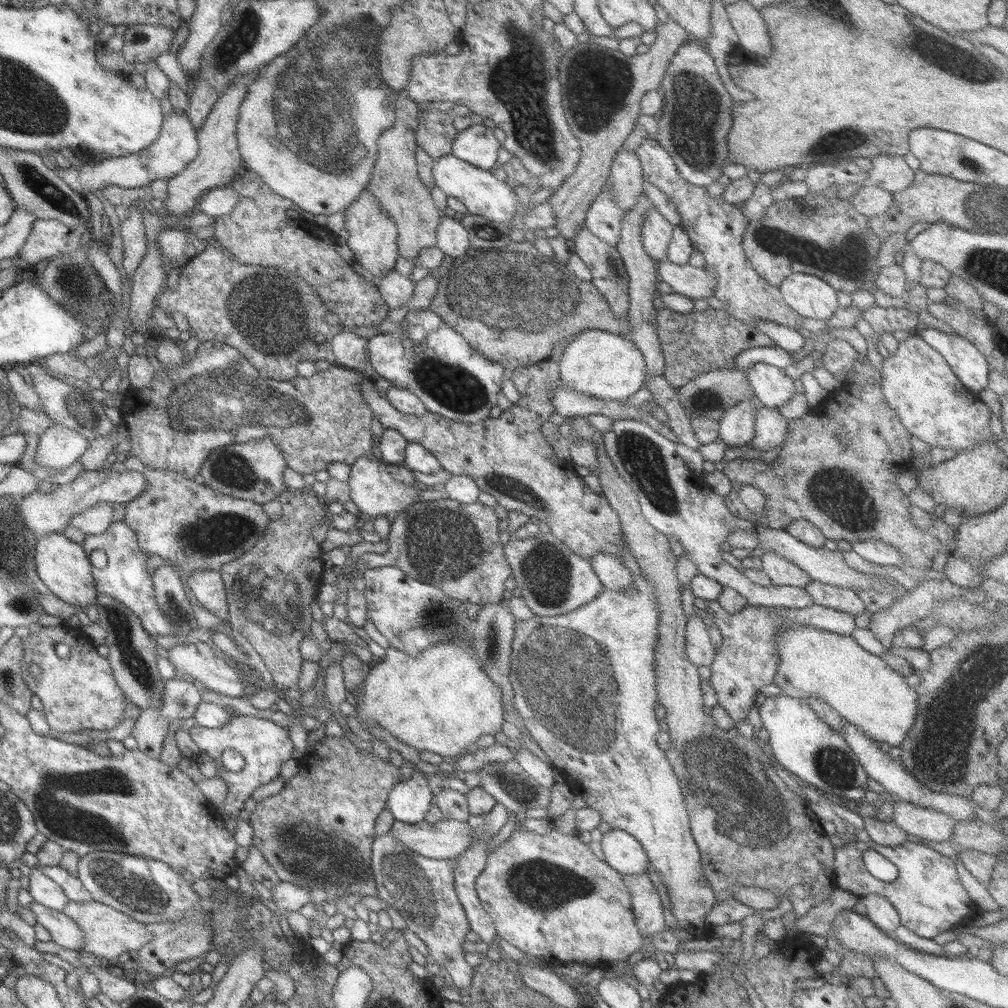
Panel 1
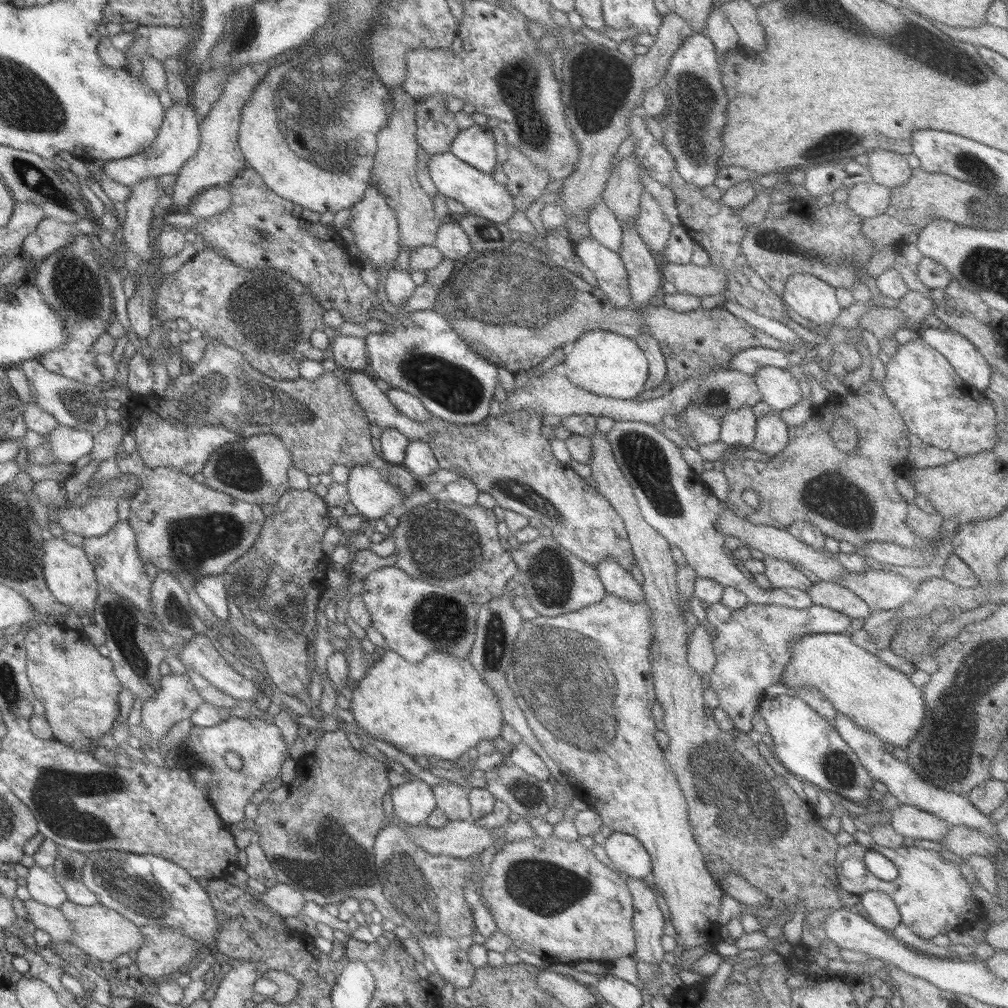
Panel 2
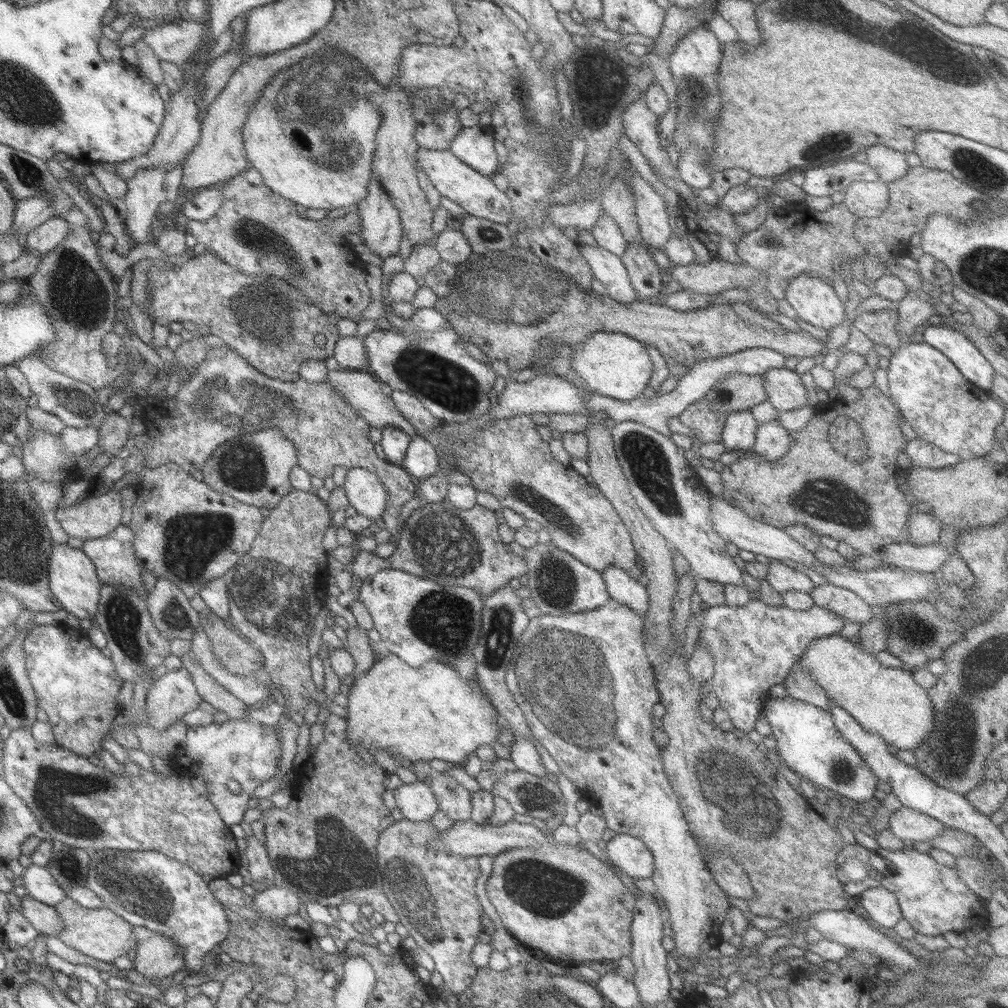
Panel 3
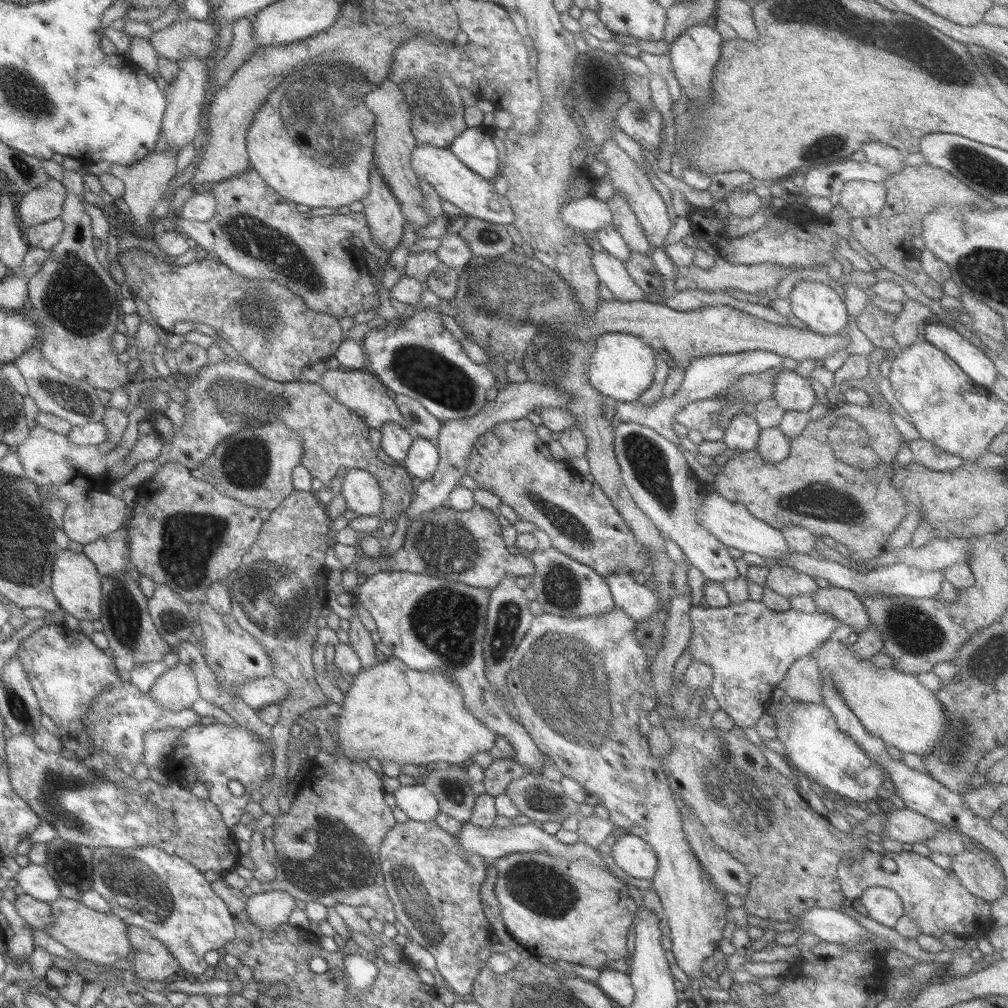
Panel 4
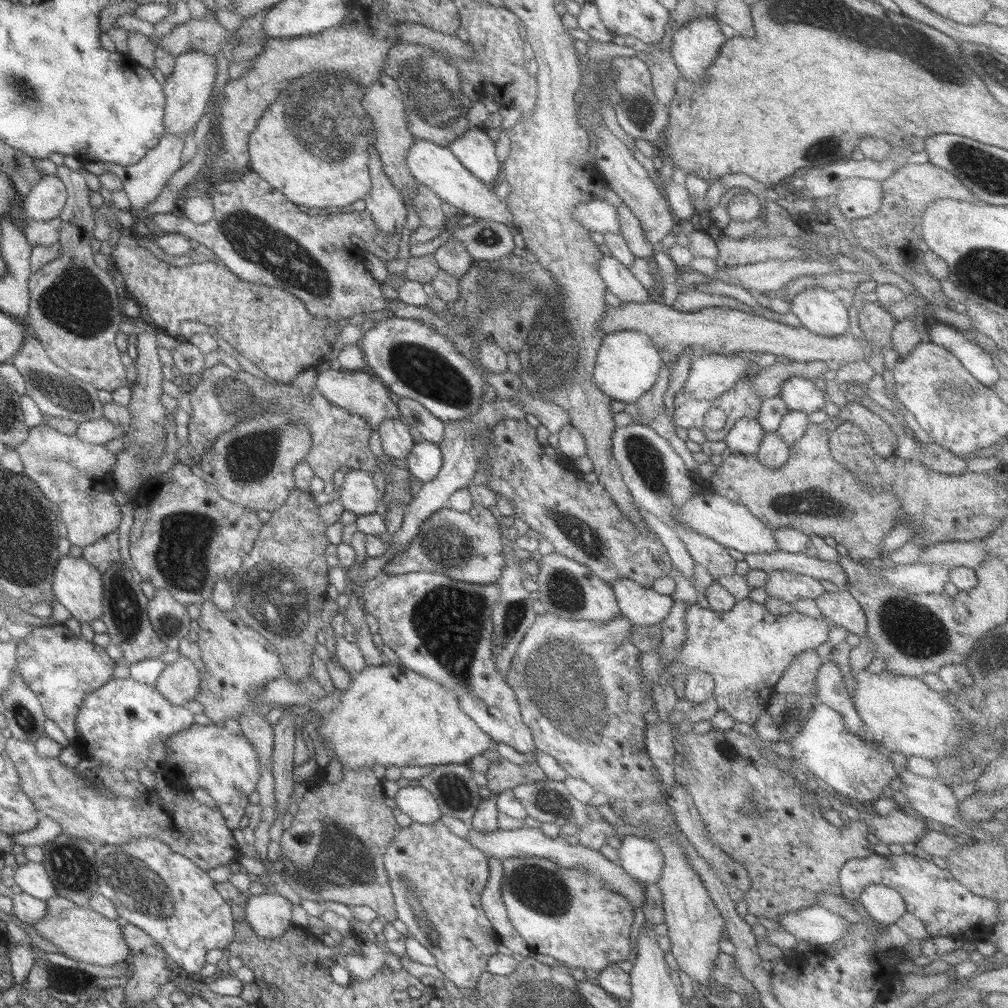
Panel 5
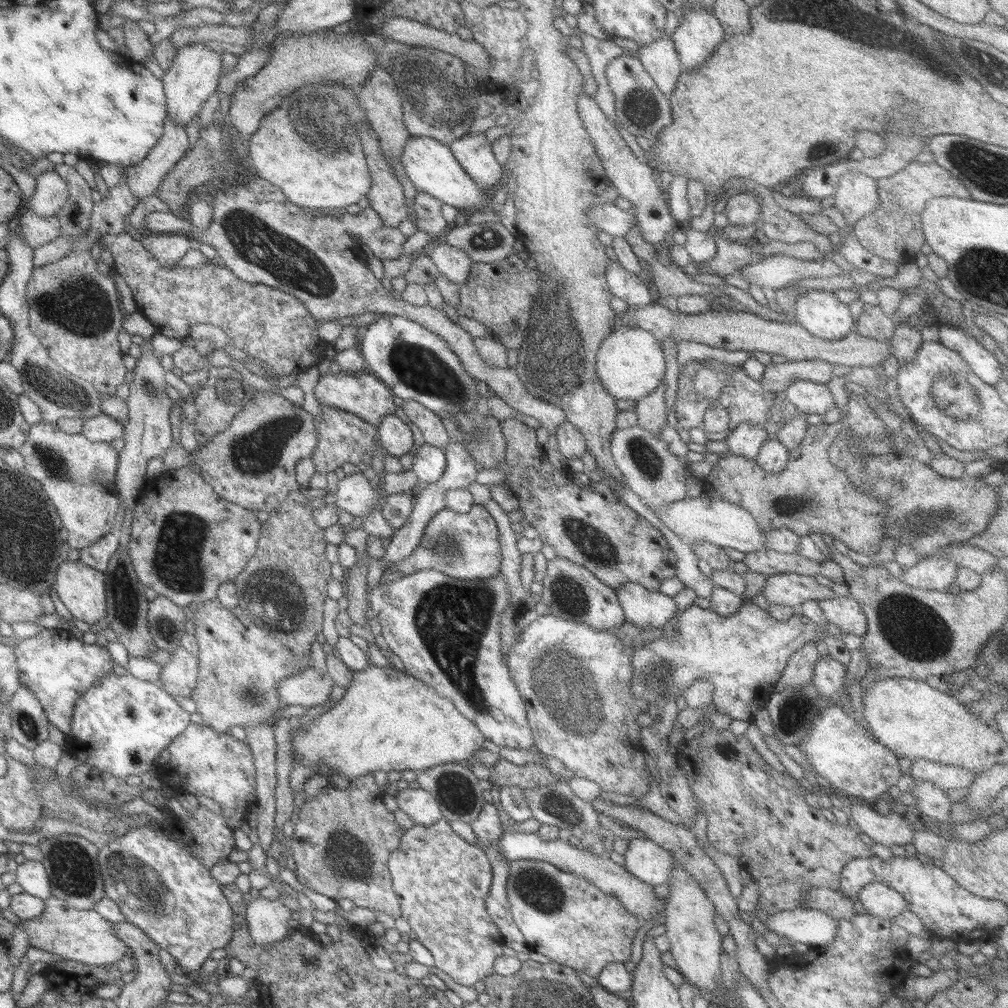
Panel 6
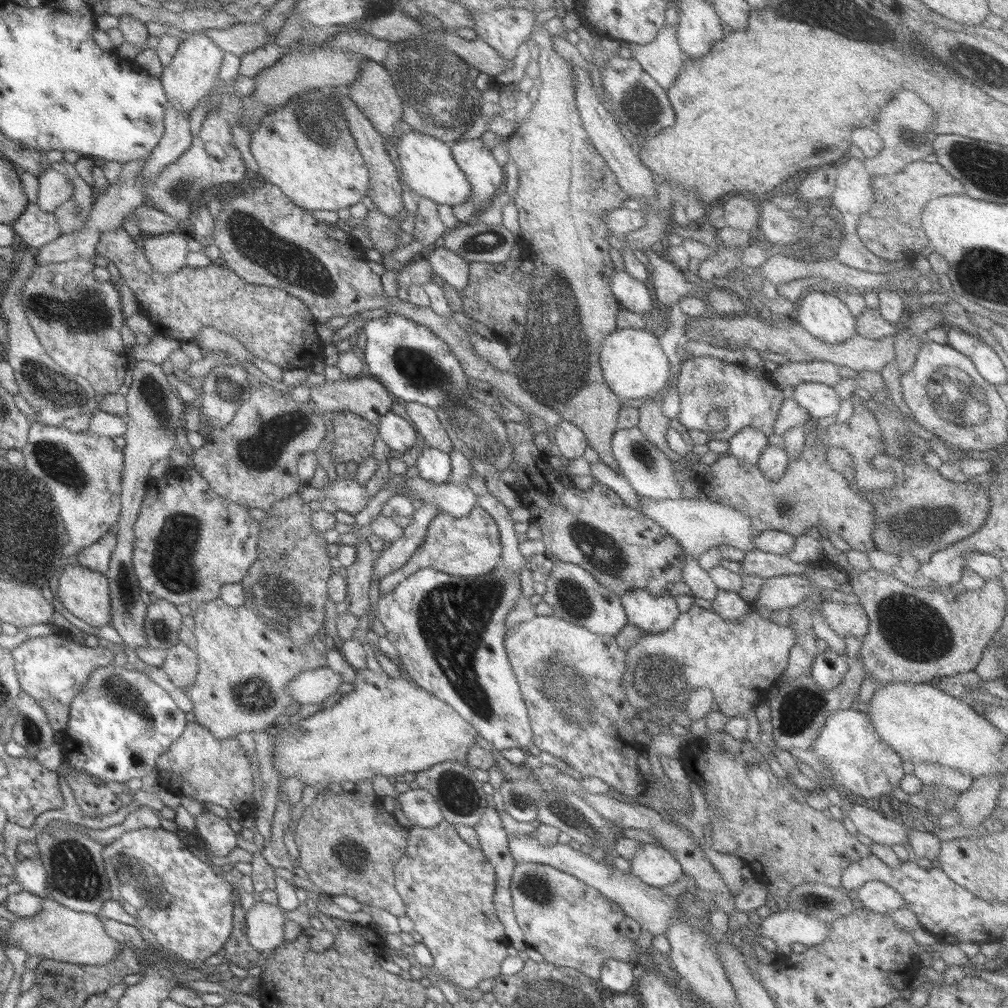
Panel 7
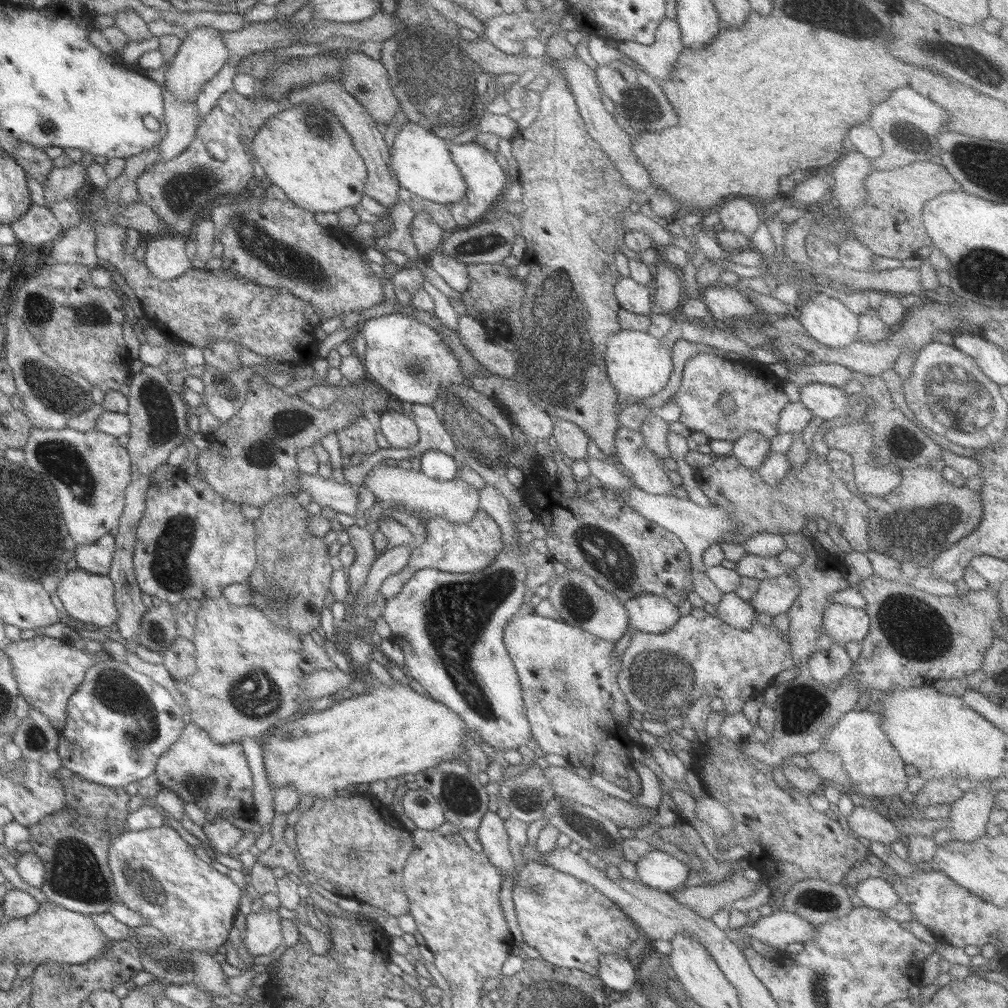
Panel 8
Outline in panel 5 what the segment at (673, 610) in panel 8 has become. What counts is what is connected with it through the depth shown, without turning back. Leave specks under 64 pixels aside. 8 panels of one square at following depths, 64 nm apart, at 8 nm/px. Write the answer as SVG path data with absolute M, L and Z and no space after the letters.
M619 578L609 585L620 614L631 626L644 627L660 623L673 604L670 596L661 595L652 588L643 588L628 578Z

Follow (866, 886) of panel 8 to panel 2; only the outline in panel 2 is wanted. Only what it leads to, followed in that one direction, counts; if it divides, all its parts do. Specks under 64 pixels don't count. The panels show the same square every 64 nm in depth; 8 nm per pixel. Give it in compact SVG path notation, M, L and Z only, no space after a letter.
M867 891L857 896L863 906L866 919L886 932L891 932L900 922L900 916L893 900L883 892Z

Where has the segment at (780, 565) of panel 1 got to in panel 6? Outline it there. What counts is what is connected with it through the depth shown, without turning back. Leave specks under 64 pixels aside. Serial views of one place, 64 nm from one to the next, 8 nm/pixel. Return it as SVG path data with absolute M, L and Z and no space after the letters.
M775 573L765 578L760 594L769 605L790 606L819 599L829 599L835 594L820 585L812 576L793 573Z

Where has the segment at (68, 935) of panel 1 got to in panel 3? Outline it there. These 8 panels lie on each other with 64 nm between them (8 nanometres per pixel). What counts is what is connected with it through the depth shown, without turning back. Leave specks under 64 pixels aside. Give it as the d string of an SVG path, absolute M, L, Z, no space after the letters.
M25 896L20 900L19 912L41 935L57 937L57 932L61 932L61 919L53 906Z

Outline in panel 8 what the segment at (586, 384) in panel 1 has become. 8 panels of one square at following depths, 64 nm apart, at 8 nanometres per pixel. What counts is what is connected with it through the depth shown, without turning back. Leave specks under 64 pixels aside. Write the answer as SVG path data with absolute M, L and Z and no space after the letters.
M619 330L608 337L605 344L605 372L613 388L617 390L618 400L623 398L641 399L657 394L666 384L673 366L670 349L659 344L653 336L637 330Z

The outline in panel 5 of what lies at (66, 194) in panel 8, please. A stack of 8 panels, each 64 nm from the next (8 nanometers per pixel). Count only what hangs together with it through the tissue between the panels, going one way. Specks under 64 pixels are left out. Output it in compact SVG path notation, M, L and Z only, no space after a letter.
M43 175L31 185L21 202L25 219L47 221L56 218L66 202L63 183L54 175Z

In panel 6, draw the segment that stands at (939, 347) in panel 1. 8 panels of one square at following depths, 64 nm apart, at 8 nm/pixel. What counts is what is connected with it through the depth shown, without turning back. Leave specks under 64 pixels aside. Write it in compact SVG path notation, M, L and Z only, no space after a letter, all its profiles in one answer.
M939 325L937 327L937 336L939 337L937 343L955 352L961 359L965 360L969 370L981 382L993 386L997 381L1005 378L1006 371L999 362L974 339L971 340L969 334L961 332L957 328Z

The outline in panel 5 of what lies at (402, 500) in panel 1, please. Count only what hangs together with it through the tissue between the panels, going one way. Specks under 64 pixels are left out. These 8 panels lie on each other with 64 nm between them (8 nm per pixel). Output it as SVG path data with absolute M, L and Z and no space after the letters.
M353 469L344 474L341 489L336 493L336 495L343 510L352 512L356 517L373 513L375 506L377 506L377 498L379 498L377 488L373 485L373 480L370 474Z

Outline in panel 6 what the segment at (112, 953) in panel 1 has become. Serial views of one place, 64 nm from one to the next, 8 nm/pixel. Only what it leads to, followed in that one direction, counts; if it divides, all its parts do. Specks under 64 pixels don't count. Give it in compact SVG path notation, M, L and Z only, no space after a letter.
M48 896L44 900L43 910L37 918L20 920L17 928L27 934L29 947L39 948L53 953L60 961L71 961L95 967L105 967L120 960L129 952L125 943L113 933L112 923L101 918L93 909L77 910L69 907L65 901Z

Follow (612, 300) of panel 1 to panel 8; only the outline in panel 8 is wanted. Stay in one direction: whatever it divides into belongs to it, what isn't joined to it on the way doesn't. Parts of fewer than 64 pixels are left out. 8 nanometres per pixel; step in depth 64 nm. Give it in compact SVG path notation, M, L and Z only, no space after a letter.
M621 277L613 286L617 304L627 312L648 317L651 312L651 296L645 285L637 284L629 278Z

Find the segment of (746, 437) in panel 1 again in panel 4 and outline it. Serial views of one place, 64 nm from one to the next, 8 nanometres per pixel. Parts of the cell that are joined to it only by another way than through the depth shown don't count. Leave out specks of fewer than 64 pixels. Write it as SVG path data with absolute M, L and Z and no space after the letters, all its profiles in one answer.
M741 412L731 417L720 441L736 452L748 451L755 448L759 429L753 417Z

